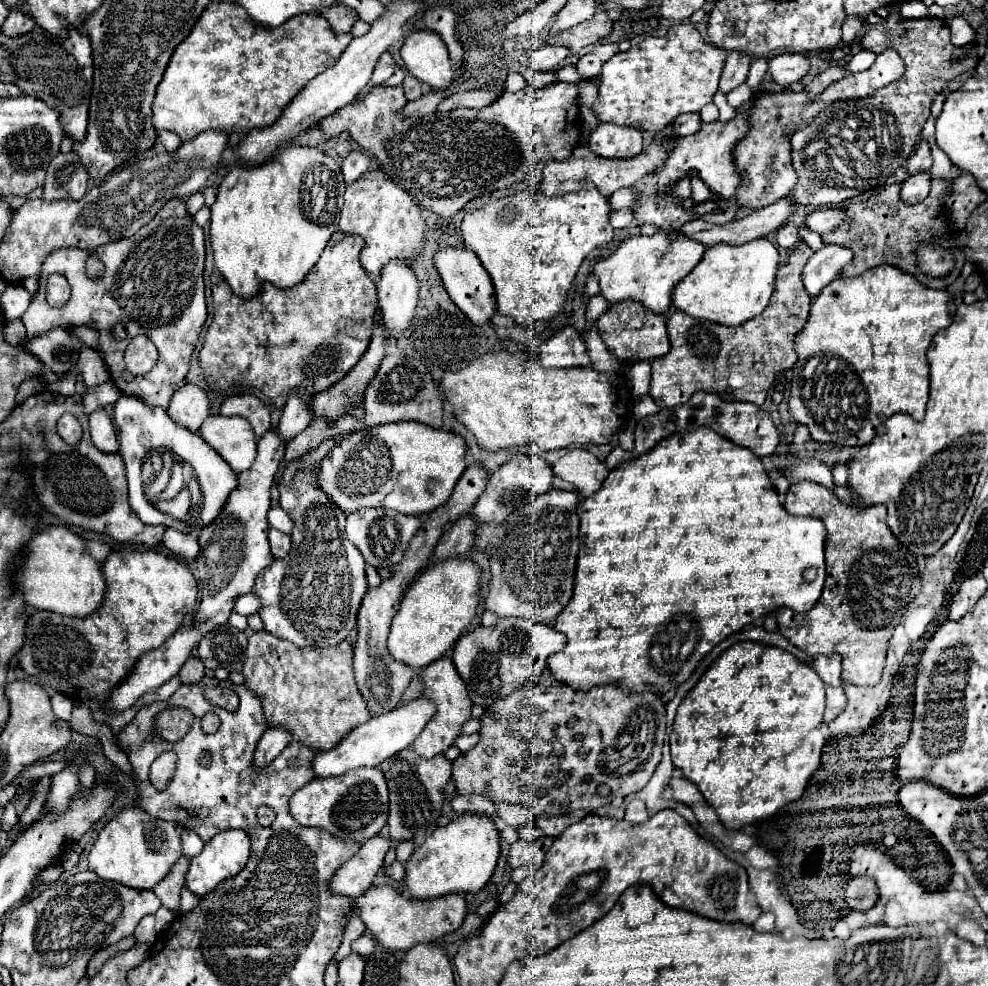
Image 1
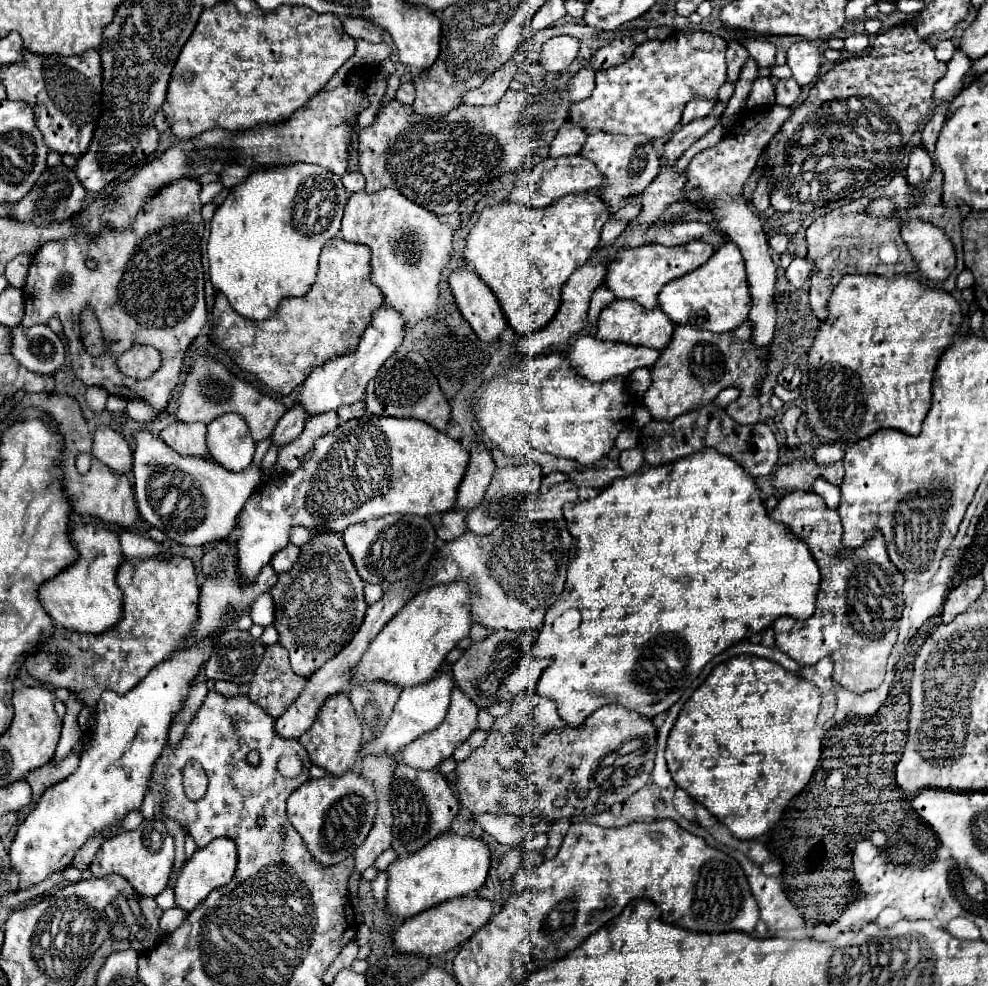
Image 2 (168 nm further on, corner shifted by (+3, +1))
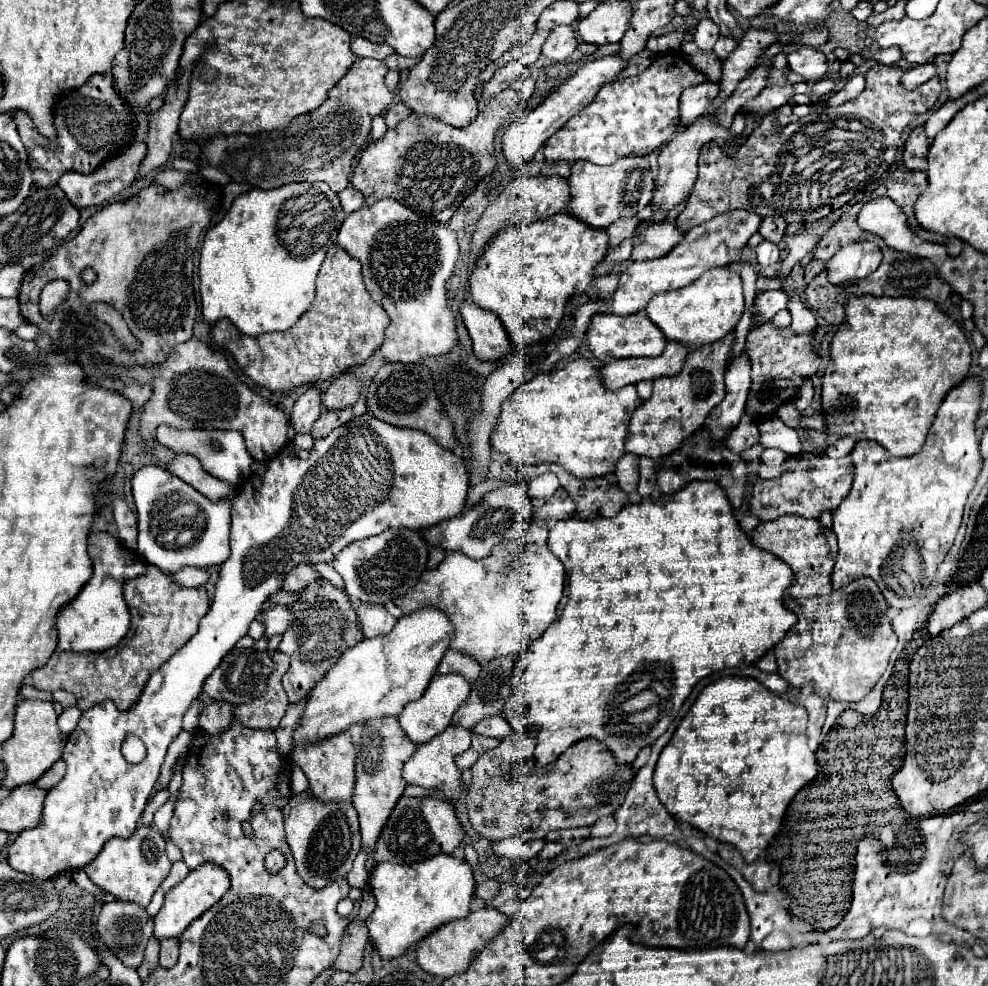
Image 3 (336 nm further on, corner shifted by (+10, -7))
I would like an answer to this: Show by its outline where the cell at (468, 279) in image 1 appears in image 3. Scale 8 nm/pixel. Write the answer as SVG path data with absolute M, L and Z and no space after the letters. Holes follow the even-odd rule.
M461 300L461 318L473 340L473 350L481 360L499 360L511 352L511 342L497 314L479 308L469 300Z

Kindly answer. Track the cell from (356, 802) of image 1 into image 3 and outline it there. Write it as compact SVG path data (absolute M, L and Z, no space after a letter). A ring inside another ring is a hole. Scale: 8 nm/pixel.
M311 792L295 794L285 806L285 834L299 876L313 888L323 888L329 882L347 876L361 850L357 810L349 802L319 802Z

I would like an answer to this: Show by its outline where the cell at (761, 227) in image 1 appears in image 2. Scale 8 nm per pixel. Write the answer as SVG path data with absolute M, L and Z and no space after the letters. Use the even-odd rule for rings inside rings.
M676 222L676 224L664 224L656 238L654 244L662 244L662 246L682 246L688 244L690 240L702 238L706 242L710 242L712 246L722 246L726 242L726 238L718 232L714 232L708 224L702 222Z

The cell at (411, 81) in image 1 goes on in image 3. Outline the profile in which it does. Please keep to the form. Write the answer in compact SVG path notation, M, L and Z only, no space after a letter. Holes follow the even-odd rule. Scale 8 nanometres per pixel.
M397 102L397 104L389 106L387 112L385 112L385 120L387 120L387 126L389 126L389 128L397 126L397 124L399 124L403 118L407 118L407 116L409 116L409 110L407 110L407 106L405 106L403 102Z

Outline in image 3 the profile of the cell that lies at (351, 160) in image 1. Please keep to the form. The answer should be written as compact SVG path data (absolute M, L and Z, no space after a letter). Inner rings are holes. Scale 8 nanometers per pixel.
M347 186L345 190L339 192L339 200L341 200L341 206L343 210L349 214L349 212L355 212L363 206L363 194L359 190L353 190L353 186Z

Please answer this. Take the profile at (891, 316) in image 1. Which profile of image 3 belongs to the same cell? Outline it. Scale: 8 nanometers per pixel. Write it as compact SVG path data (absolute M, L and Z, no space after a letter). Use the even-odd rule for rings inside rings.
M849 296L847 318L831 340L831 366L823 374L823 422L829 434L879 442L893 456L913 456L921 450L941 398L967 376L971 348L958 322L927 298Z

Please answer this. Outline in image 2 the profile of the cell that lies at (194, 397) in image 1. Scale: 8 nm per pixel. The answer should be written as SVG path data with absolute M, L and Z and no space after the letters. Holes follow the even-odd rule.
M174 422L172 426L166 426L160 432L160 438L178 454L196 456L196 458L210 458L208 448L206 448L206 424Z

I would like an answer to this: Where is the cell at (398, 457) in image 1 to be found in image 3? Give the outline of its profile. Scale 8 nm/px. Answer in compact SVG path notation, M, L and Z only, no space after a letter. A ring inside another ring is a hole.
M363 414L335 428L325 438L315 440L307 460L297 456L279 456L269 460L267 472L263 476L253 474L239 488L231 512L231 556L221 564L211 608L201 618L197 634L151 674L139 700L129 710L121 712L113 708L113 702L105 700L83 712L77 728L69 734L63 748L67 774L55 788L47 792L41 822L31 830L23 830L9 846L9 866L29 876L49 880L61 872L73 872L93 862L109 838L129 838L135 832L137 820L159 778L159 768L165 760L167 748L181 732L181 720L187 708L199 696L205 678L211 674L217 662L221 662L221 658L237 644L237 640L247 634L249 624L261 612L263 604L269 600L269 594L281 588L281 578L295 564L333 560L349 542L371 538L387 528L421 530L449 520L463 512L467 490L469 476L463 458L455 456L447 448L441 448L421 430L395 428L373 418L371 414ZM129 734L135 734L147 746L147 756L141 764L129 764L121 754L121 744Z

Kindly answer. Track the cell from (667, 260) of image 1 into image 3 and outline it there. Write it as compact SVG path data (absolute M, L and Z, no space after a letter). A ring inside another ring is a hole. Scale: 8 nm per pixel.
M735 210L735 212L725 212L715 216L713 220L695 226L689 230L669 254L655 258L655 260L635 260L629 264L629 268L619 274L619 286L611 298L611 312L619 316L629 316L641 312L647 302L665 290L677 290L683 288L691 282L695 282L703 272L717 268L717 266L727 266L735 260L739 260L739 250L745 246L749 236L757 232L761 222L761 216L755 212L745 212L745 210Z

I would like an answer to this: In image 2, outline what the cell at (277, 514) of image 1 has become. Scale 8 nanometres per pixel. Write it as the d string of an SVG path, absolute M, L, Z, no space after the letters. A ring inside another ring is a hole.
M302 526L292 528L292 544L304 546L304 544L308 544L308 542L312 542L312 534L310 534L306 528L302 528Z

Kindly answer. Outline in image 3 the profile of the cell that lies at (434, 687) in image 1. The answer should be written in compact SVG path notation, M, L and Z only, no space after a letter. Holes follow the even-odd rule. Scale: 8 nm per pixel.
M447 726L437 738L431 738L429 742L417 746L415 754L403 764L403 780L407 784L417 784L423 788L437 788L449 798L457 798L461 794L461 772L455 766L455 756L465 752L471 742L471 730L463 726Z

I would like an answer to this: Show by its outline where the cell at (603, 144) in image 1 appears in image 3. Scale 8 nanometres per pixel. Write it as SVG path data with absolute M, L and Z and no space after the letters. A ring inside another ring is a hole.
M623 156L609 166L597 166L587 160L575 160L569 176L571 202L569 212L595 228L607 228L619 218L635 216L653 198L655 180L645 156Z

